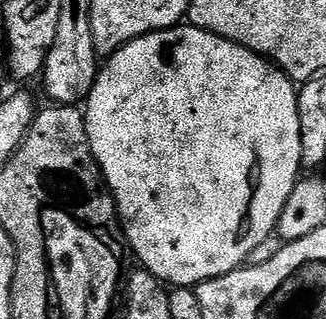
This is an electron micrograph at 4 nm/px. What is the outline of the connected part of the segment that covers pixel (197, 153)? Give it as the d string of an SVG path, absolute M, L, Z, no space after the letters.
M180 24L169 30L158 30L140 38L134 38L120 50L116 50L102 63L91 95L85 100L87 135L93 156L101 168L103 178L115 197L115 206L123 224L126 245L139 257L138 265L164 284L175 288L194 288L200 282L208 282L217 276L240 269L247 258L270 234L276 233L279 217L285 208L285 200L293 192L301 177L301 120L299 119L299 90L284 70L274 62L246 50L236 42L225 40L190 24Z

